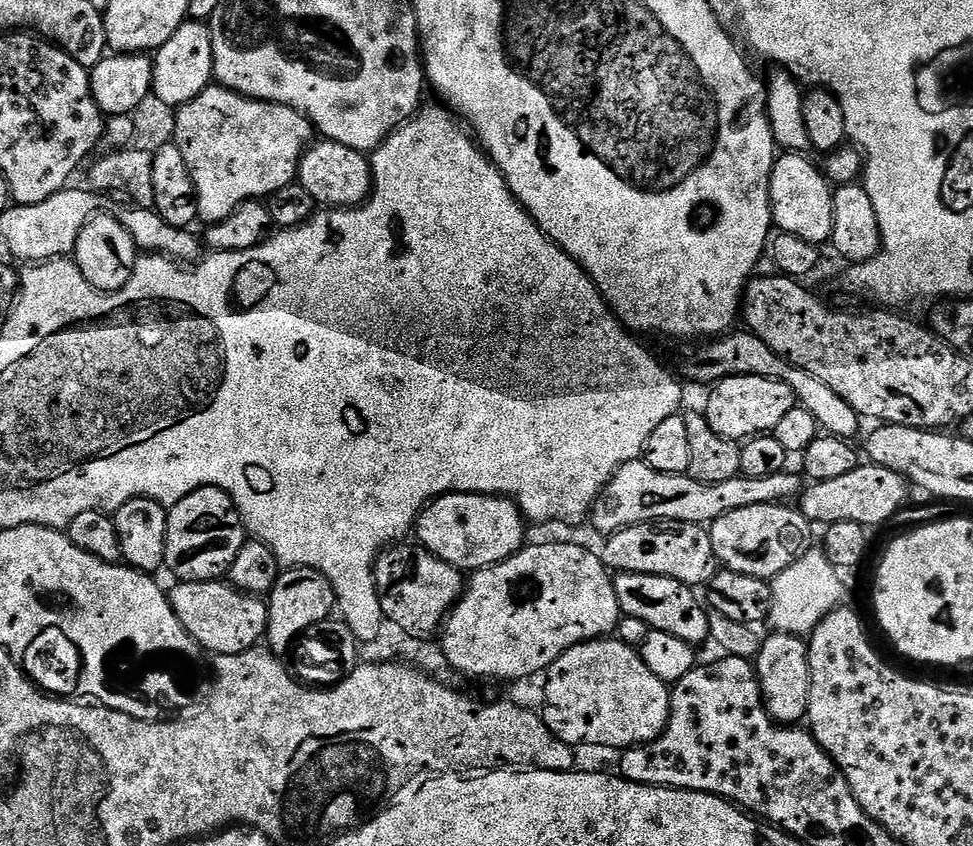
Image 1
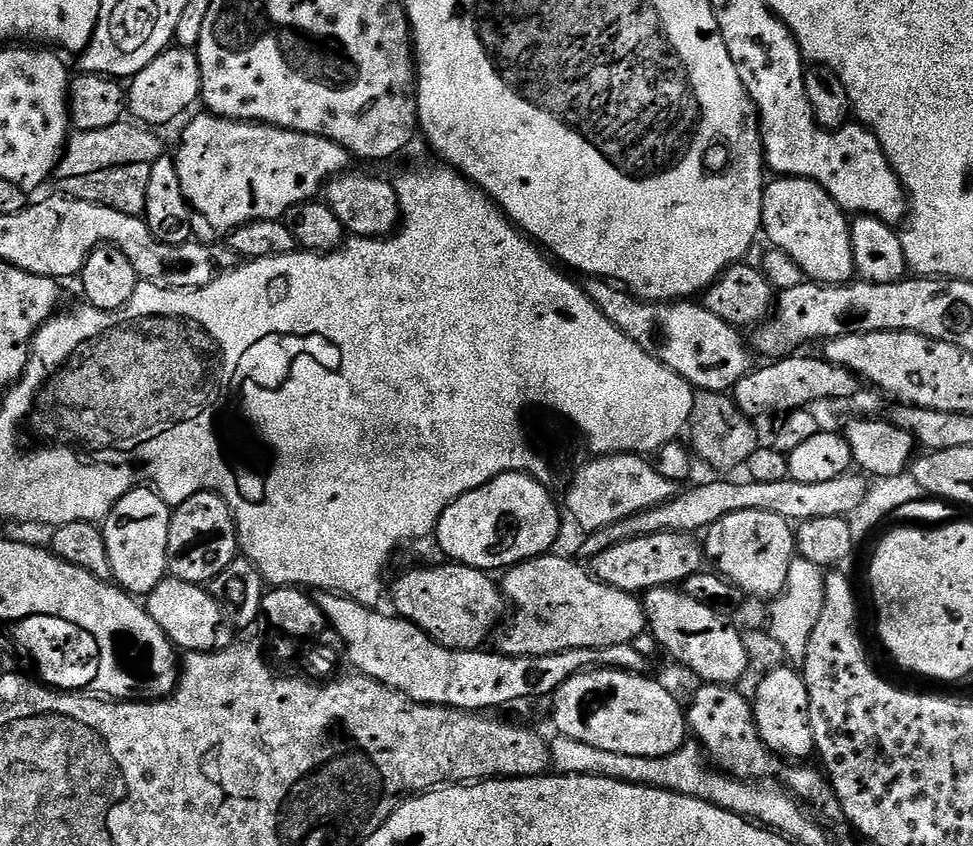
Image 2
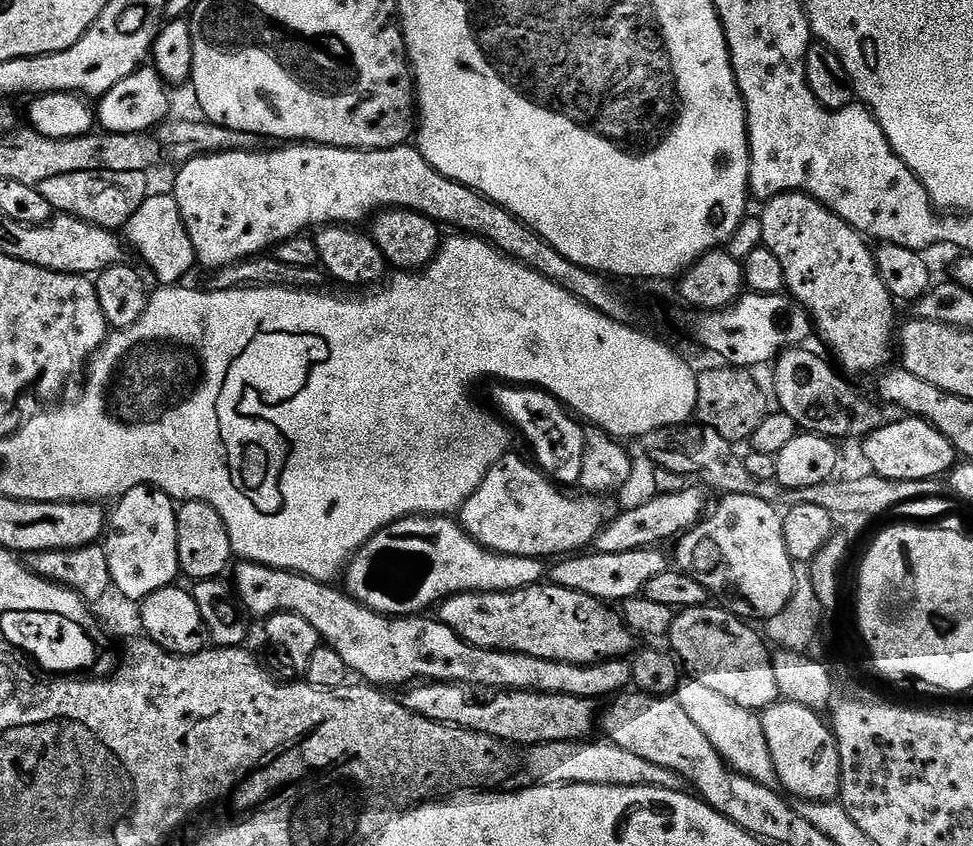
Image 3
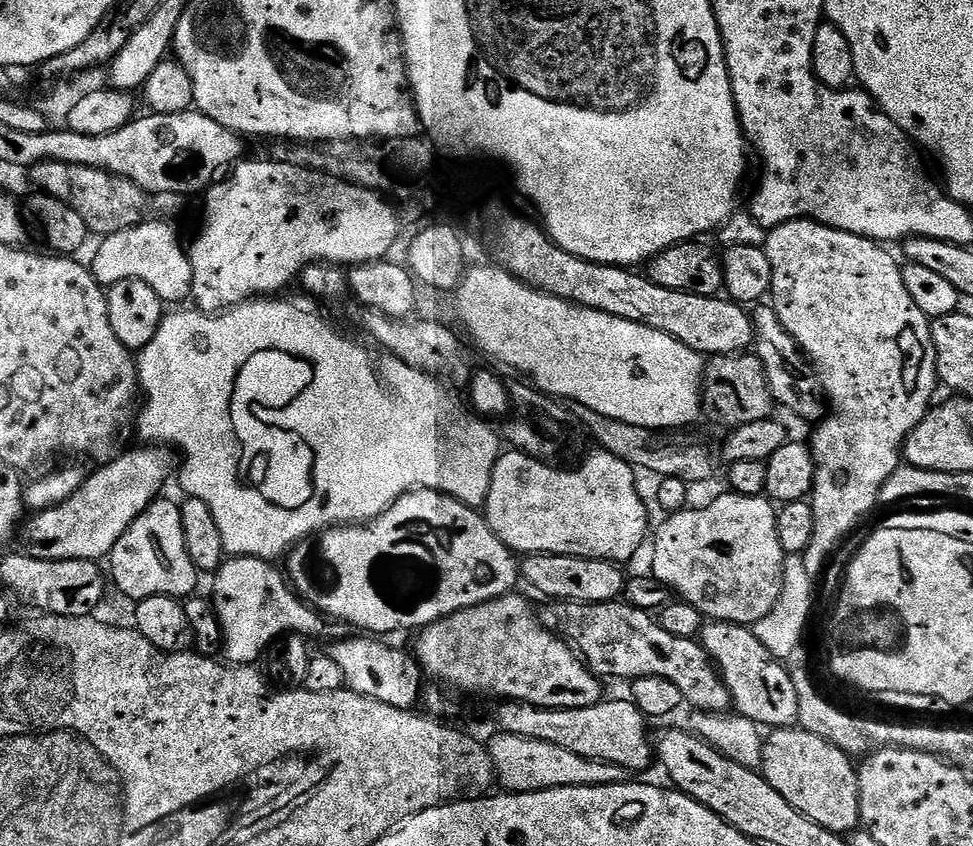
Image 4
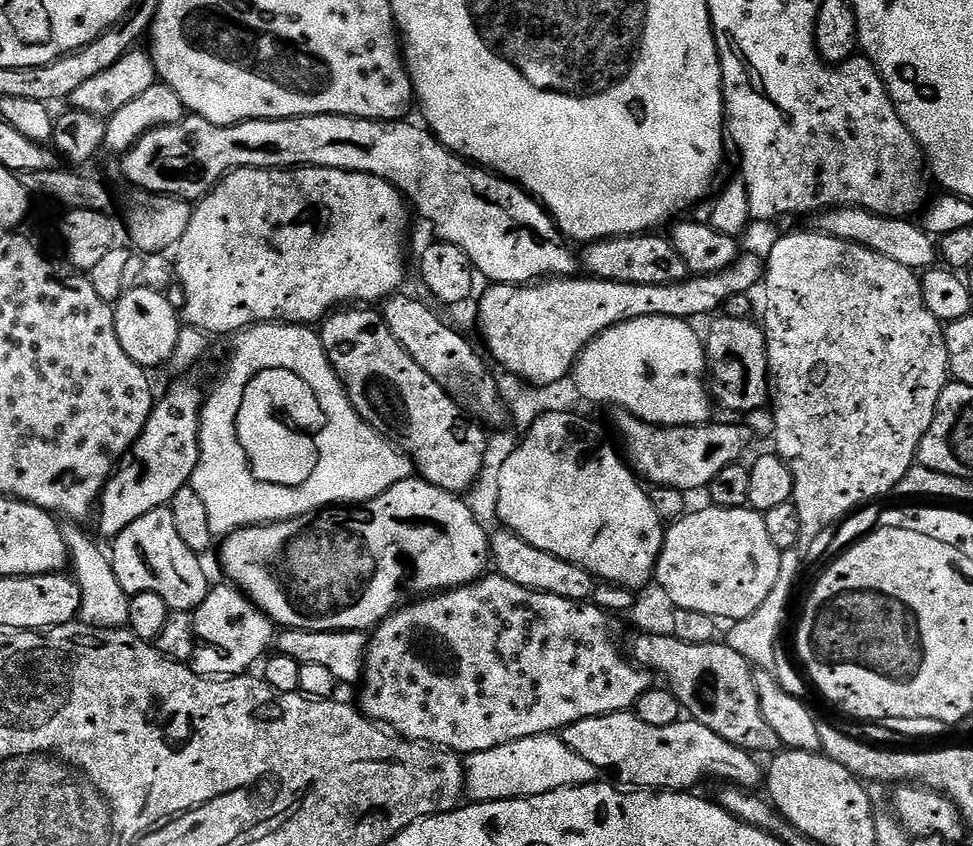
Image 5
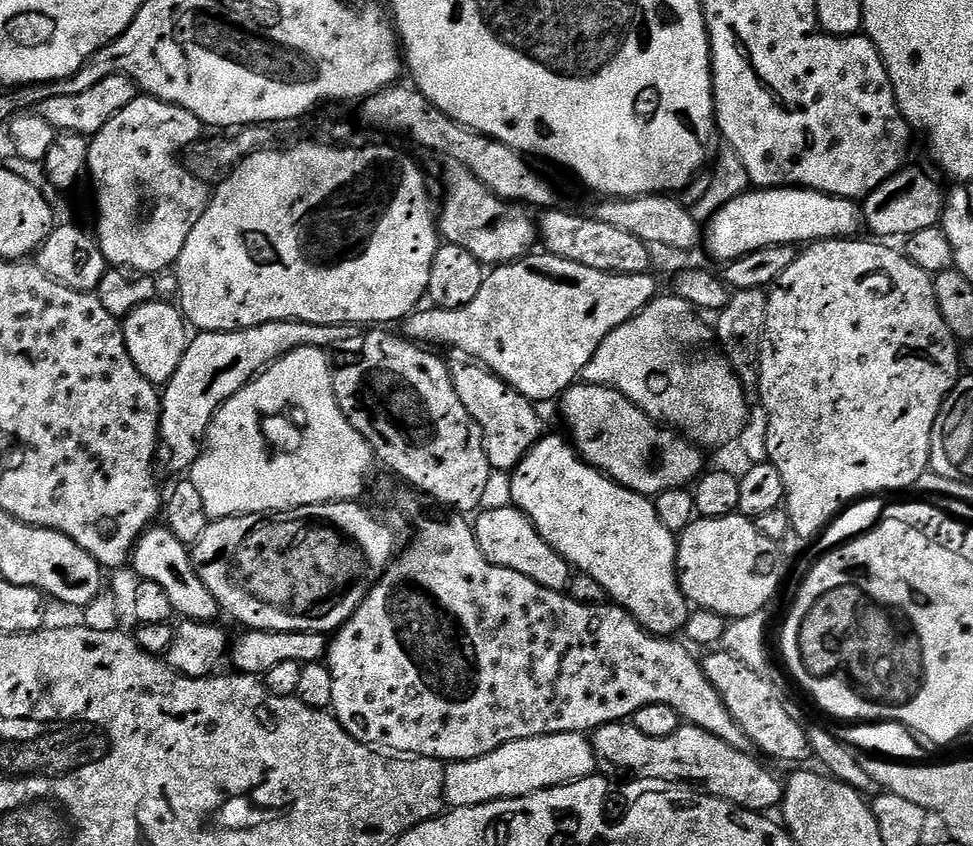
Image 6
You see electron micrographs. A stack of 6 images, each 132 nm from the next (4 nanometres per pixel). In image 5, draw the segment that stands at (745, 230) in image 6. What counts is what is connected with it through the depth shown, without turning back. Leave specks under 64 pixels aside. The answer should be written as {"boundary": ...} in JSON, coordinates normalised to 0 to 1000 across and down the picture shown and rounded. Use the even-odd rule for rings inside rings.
{"boundary":[[[853,246],[842,252],[841,260],[842,273],[850,279],[893,293],[911,305],[919,305],[919,310],[924,310],[926,314],[938,319],[953,319],[963,311],[963,285],[945,264],[936,265],[936,259],[904,255],[900,251],[890,249],[889,246]]]}

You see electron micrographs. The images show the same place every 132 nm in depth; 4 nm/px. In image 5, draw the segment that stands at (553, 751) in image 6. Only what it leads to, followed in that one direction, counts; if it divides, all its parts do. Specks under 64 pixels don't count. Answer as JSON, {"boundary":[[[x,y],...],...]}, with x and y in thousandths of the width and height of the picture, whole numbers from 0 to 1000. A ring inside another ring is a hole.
{"boundary":[[[575,869],[546,870],[536,872],[532,877],[524,877],[520,882],[512,882],[508,887],[483,889],[476,895],[477,900],[477,930],[482,947],[498,950],[505,946],[535,946],[542,941],[556,941],[575,931],[583,931],[594,927],[612,927],[615,914],[602,896],[590,891],[586,882],[580,879]]]}

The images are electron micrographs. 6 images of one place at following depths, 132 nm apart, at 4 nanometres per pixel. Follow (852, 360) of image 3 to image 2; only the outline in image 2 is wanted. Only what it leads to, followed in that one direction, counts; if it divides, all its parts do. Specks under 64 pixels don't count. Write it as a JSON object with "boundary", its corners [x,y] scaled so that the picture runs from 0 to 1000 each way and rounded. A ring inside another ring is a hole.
{"boundary":[[[803,208],[794,214],[786,221],[783,239],[783,274],[786,280],[789,278],[788,287],[808,296],[824,314],[831,332],[871,336],[880,319],[873,257],[841,215],[819,208]]]}

